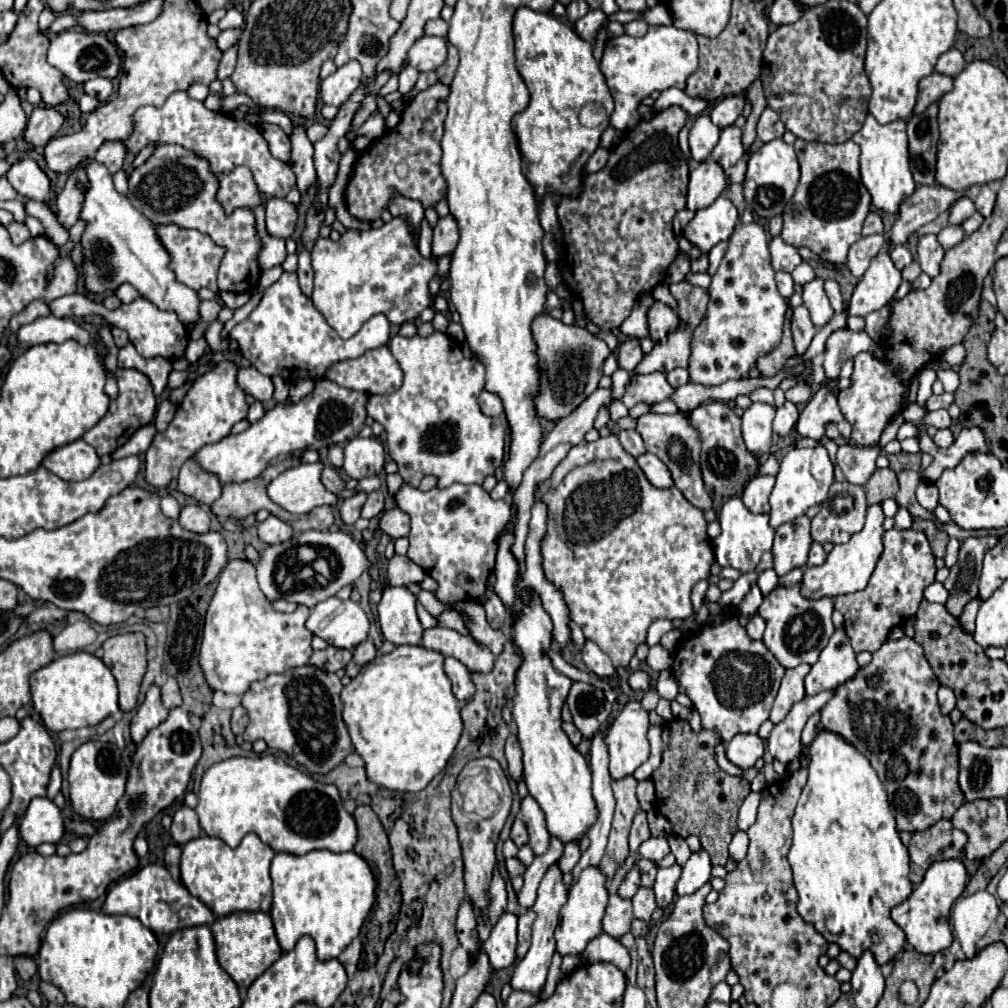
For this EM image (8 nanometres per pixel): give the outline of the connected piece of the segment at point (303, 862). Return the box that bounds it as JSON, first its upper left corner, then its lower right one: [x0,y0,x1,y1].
[270,850,376,960]

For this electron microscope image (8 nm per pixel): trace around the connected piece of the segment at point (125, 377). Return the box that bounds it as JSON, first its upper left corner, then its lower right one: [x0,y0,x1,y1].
[82,368,156,456]

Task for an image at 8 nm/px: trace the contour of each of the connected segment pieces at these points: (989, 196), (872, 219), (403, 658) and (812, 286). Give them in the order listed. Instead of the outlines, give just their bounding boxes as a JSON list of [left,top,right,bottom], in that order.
[[974,186,996,218],[862,212,884,236],[344,646,462,792],[804,278,834,328]]

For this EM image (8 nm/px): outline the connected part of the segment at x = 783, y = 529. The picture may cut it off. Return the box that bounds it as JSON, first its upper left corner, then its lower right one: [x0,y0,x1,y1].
[772,516,812,576]

